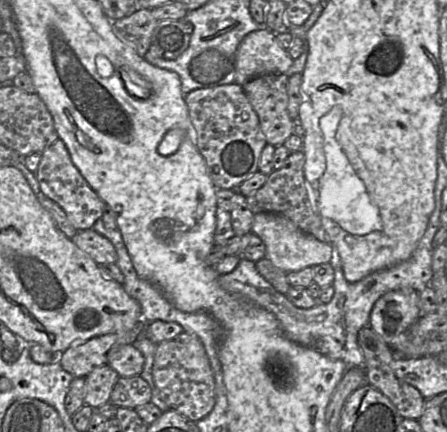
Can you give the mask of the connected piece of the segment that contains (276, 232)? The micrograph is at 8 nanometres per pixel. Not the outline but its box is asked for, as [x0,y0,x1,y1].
[251,212,333,272]

